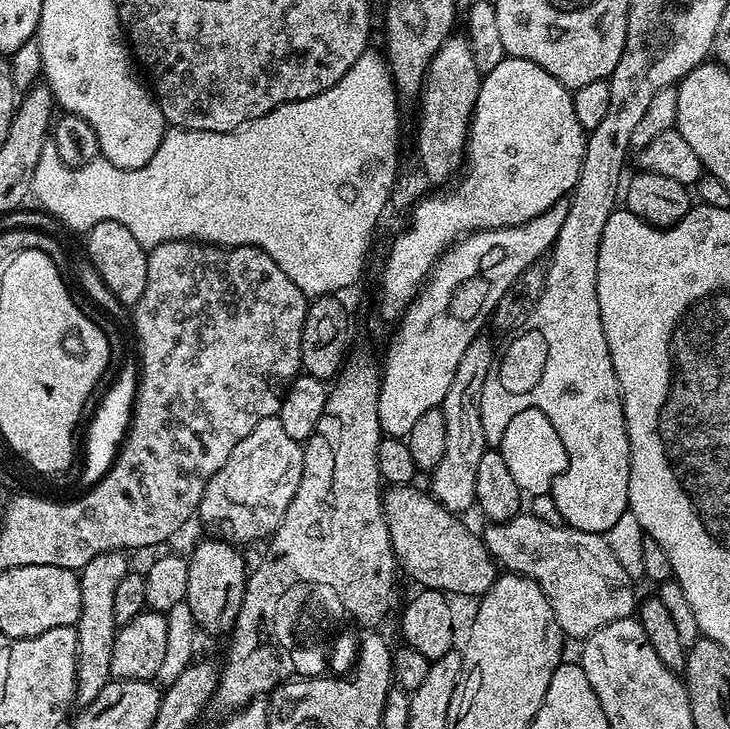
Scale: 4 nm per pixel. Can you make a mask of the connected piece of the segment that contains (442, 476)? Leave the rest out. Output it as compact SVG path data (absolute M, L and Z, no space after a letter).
M481 334L466 346L462 359L458 361L458 370L454 370L454 382L450 382L450 390L446 390L446 398L442 405L446 418L446 450L442 454L442 462L431 469L431 495L439 504L457 514L464 514L468 507L476 503L475 482L477 481L478 462L486 449L486 441L482 434L482 386L486 386L486 378L494 367L494 352L487 335Z

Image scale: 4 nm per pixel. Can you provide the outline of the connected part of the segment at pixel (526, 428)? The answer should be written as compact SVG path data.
M537 408L519 411L510 420L498 449L520 491L531 497L551 491L553 481L568 465L561 435L552 419Z

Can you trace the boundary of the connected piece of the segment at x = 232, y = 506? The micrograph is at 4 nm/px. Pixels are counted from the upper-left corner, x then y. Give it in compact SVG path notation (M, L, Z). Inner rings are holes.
M279 415L262 418L262 422L258 422L258 426L254 426L254 430L250 430L250 434L246 434L246 438L238 442L238 446L234 446L230 458L226 458L226 466L222 466L222 470L218 470L218 474L210 478L200 499L198 520L217 528L221 537L240 546L252 544L255 540L267 541L268 537L278 530L286 509L289 508L290 502L294 502L294 494L298 494L303 465L304 444L286 434Z

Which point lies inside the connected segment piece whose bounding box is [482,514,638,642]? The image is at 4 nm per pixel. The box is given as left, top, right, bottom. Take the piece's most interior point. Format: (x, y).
(587, 588)

